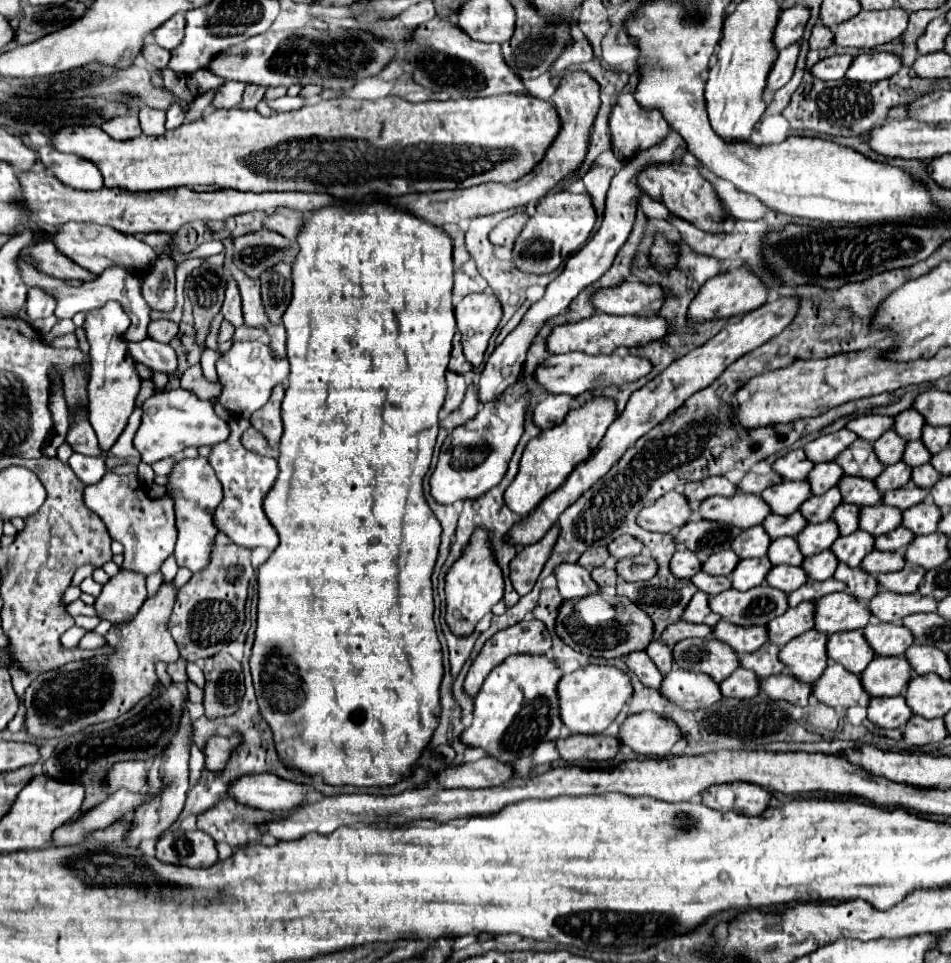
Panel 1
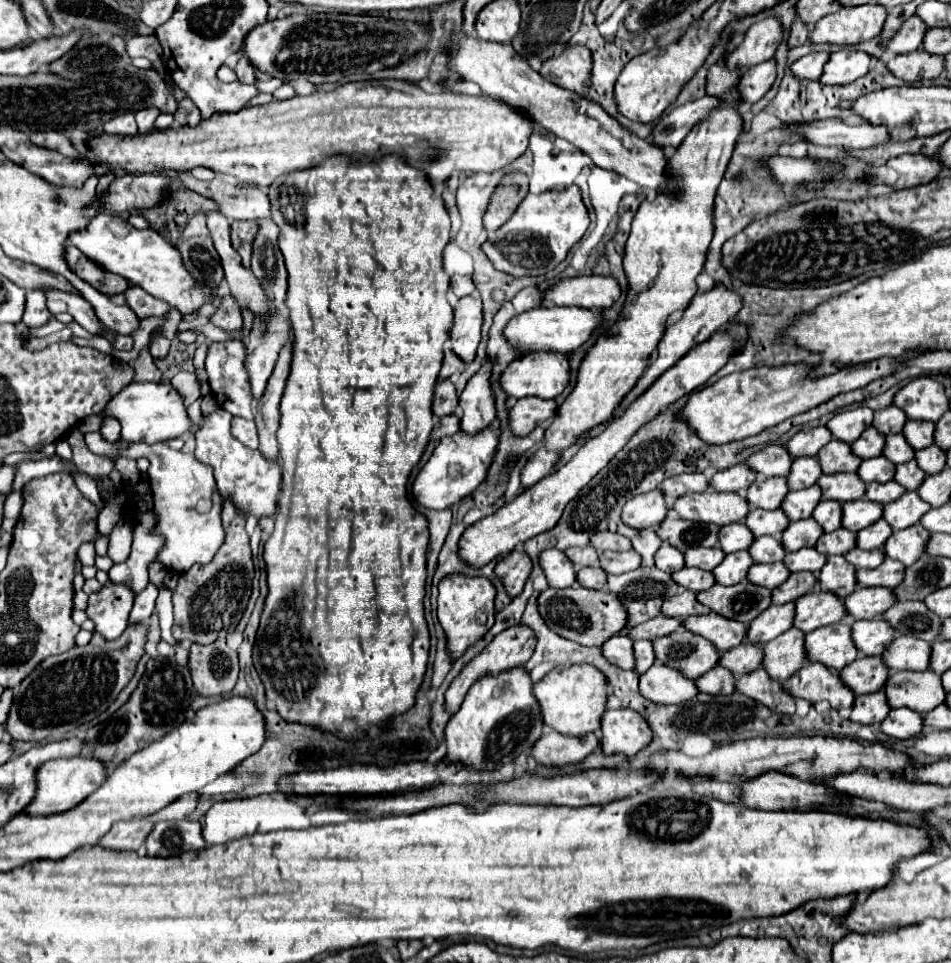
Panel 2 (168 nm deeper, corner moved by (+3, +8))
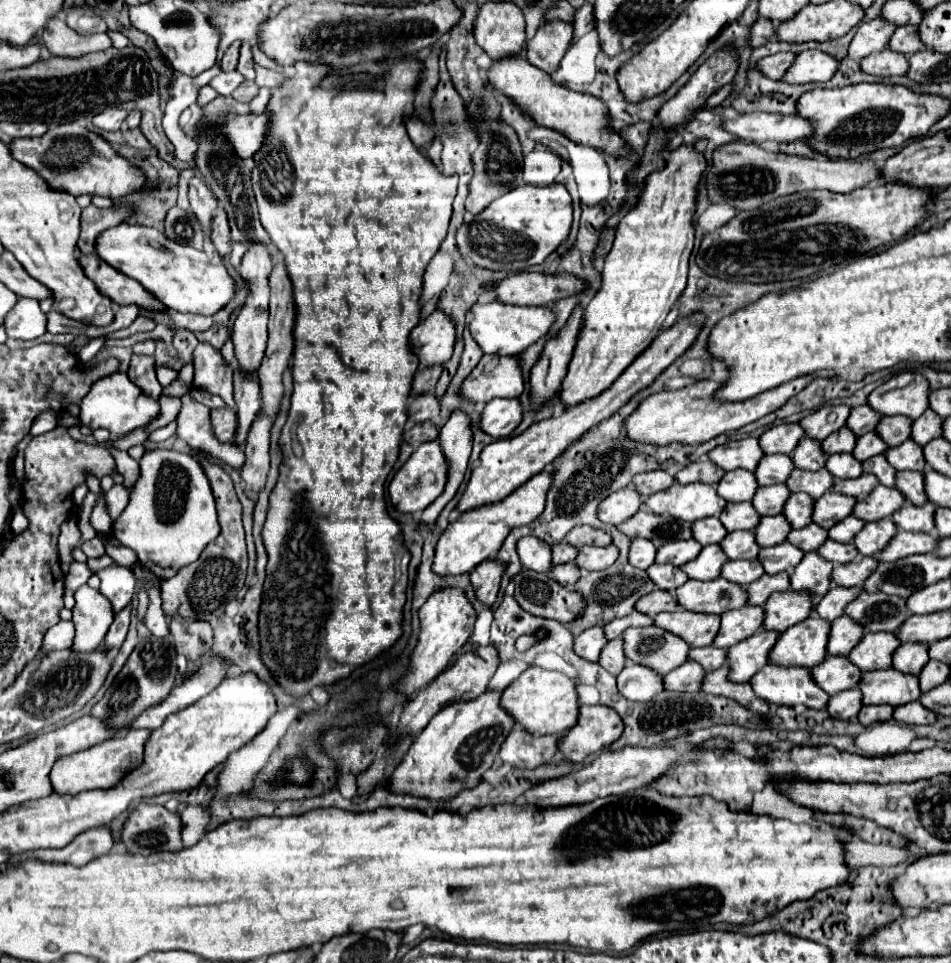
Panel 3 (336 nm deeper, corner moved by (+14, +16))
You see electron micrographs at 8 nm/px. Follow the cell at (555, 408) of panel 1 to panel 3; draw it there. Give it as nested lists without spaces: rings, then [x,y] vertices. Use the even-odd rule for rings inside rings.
[[[516,398],[492,400],[484,406],[480,416],[480,430],[492,438],[506,438],[522,420],[522,408]]]

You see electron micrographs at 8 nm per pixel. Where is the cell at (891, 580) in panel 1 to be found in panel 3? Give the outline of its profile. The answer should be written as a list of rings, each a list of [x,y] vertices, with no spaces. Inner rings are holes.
[[[866,556],[858,562],[850,562],[850,564],[834,564],[832,568],[832,582],[836,586],[862,586],[864,580],[876,570],[878,560],[872,556]]]

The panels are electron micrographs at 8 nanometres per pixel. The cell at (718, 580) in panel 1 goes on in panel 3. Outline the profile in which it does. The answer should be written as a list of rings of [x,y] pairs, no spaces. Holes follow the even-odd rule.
[[[652,564],[652,568],[648,568],[646,572],[648,572],[648,578],[660,590],[668,590],[668,592],[674,592],[678,586],[682,586],[688,580],[688,576],[678,566],[672,566],[672,564]]]

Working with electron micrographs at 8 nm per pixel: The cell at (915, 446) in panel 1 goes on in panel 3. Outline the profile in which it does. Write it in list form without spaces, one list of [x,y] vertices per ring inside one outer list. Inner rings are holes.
[[[868,432],[868,434],[864,434],[864,436],[860,436],[856,440],[856,446],[852,450],[852,456],[856,460],[862,460],[864,462],[864,460],[868,460],[868,458],[872,458],[876,454],[882,454],[886,448],[888,446],[876,436],[876,432]]]

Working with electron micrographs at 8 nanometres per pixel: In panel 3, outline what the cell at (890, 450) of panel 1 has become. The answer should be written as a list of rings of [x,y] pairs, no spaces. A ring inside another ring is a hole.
[[[846,426],[840,428],[840,430],[836,430],[836,432],[832,432],[832,436],[828,436],[826,440],[820,442],[822,450],[824,450],[828,456],[830,456],[830,454],[852,452],[854,444],[856,444],[856,436],[854,436]]]

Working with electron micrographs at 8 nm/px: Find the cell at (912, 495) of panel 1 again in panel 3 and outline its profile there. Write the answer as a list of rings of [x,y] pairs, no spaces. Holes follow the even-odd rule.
[[[862,474],[858,478],[854,478],[854,480],[836,480],[834,486],[832,486],[832,492],[854,496],[854,498],[860,500],[860,498],[866,498],[876,486],[878,486],[876,476]]]

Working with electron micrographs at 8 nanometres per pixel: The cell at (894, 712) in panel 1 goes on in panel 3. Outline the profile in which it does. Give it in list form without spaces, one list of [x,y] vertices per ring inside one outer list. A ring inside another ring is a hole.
[[[848,690],[848,692],[840,692],[836,696],[832,696],[828,700],[828,714],[832,718],[838,718],[838,720],[848,720],[848,718],[854,718],[860,708],[862,708],[862,700],[860,700],[860,690]]]

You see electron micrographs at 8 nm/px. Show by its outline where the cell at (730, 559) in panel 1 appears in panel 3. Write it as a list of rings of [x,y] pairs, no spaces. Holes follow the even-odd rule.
[[[682,540],[682,542],[672,542],[664,544],[656,552],[656,562],[658,564],[672,564],[672,566],[682,566],[690,560],[694,560],[700,554],[702,546],[696,540]]]

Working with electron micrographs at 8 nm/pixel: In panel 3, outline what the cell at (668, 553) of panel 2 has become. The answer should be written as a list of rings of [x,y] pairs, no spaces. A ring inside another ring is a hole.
[[[632,540],[630,554],[628,554],[628,562],[632,566],[646,570],[648,566],[654,564],[654,556],[656,556],[656,548],[652,546],[650,540]]]

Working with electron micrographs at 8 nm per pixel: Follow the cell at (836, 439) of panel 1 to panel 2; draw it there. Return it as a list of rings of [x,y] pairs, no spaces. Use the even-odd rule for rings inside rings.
[[[817,426],[817,428],[809,428],[809,430],[801,430],[797,432],[789,444],[787,450],[791,456],[801,458],[801,456],[817,456],[819,450],[831,442],[831,432],[827,426]]]

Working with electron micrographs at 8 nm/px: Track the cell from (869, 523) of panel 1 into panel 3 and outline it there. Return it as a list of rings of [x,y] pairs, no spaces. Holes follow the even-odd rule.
[[[826,492],[824,496],[820,496],[814,502],[814,510],[812,510],[812,522],[818,524],[820,528],[832,528],[836,522],[844,520],[846,516],[850,516],[852,508],[854,508],[856,500],[844,494],[836,494],[836,492]]]

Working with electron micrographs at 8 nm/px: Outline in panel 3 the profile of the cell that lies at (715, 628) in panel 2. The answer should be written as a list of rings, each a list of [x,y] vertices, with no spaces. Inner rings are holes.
[[[676,610],[676,612],[656,614],[654,624],[664,628],[666,632],[682,636],[682,640],[686,640],[692,648],[696,648],[696,646],[710,646],[712,644],[716,630],[720,628],[720,616]]]

